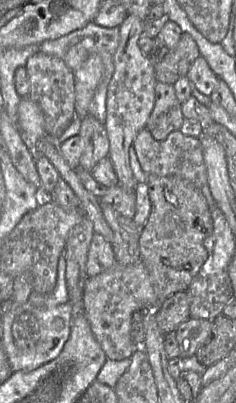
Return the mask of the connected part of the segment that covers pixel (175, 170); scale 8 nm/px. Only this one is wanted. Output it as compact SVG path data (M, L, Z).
M144 128L136 136L133 147L146 175L178 175L191 181L200 190L202 186L208 184L207 168L199 138L186 136L181 131L176 130L171 132L165 140L158 141L147 128Z

